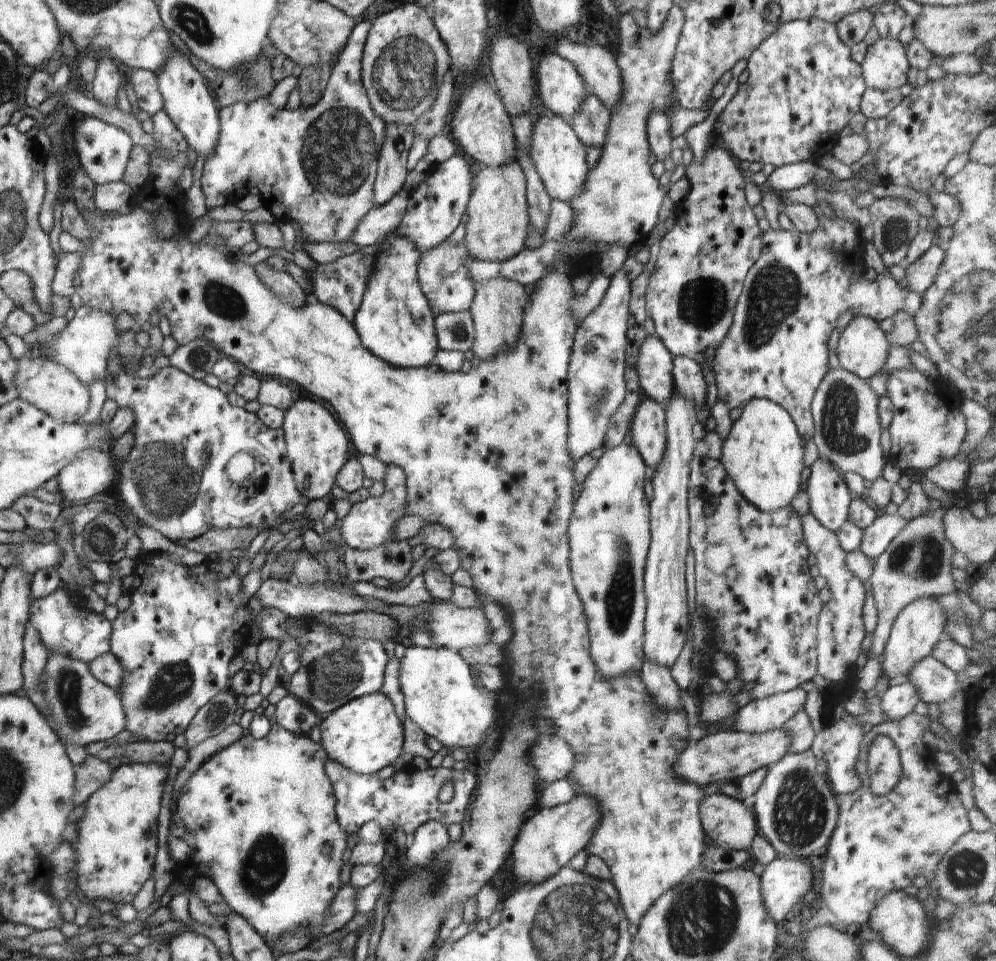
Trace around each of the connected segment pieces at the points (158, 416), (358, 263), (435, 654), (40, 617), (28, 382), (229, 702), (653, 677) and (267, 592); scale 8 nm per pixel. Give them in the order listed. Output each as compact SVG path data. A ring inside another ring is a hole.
M172 366L164 367L162 369L155 369L155 374L151 378L140 379L126 374L126 370L122 371L122 374L118 374L116 378L108 376L108 380L105 382L106 394L108 399L114 400L119 408L130 408L134 412L134 444L132 444L132 450L130 454L126 456L125 460L119 462L118 472L118 487L120 489L121 500L124 506L140 524L154 528L154 530L160 532L163 536L166 536L168 540L171 540L176 545L180 545L182 540L194 540L202 536L209 528L226 529L226 528L246 528L246 526L254 526L254 528L268 528L276 518L280 518L284 512L297 512L300 510L300 498L301 494L296 488L296 483L292 474L292 465L287 457L286 441L284 438L284 431L282 427L279 429L271 429L262 424L260 418L256 413L248 412L244 407L236 407L230 404L227 395L222 393L222 390L218 387L210 387L203 380L196 380L192 376L188 376L186 372L178 370ZM238 452L247 452L251 455L255 455L257 458L265 463L262 478L258 478L260 484L256 484L255 477L250 477L250 481L244 481L243 483L236 484L230 482L230 478L226 476L226 464L230 462L230 458Z
M358 251L340 257L327 264L317 264L315 270L308 272L311 294L310 300L335 308L351 323L363 301L363 294L368 286L368 280L374 270L375 255L364 255Z
M411 645L400 658L400 690L404 694L406 716L446 748L472 750L483 742L484 732L496 720L497 695L476 688L472 667L458 652L447 648Z
M61 581L61 586L48 596L33 599L30 606L30 622L34 624L48 652L58 652L62 656L82 660L88 665L94 659L106 655L110 650L110 636L113 625L104 618L103 613L92 612L88 608L76 606L70 594L70 586Z
M33 352L30 355L17 358L18 373L14 378L14 384L18 388L18 399L33 404L42 409L54 420L62 421L64 424L74 424L88 412L90 406L89 387L81 383L69 368L57 362L48 360L44 354Z
M229 689L218 692L208 704L199 708L193 722L185 730L188 748L198 746L210 736L220 734L227 726L234 722L238 704L236 695Z
M644 658L644 664L642 664L639 674L646 690L650 692L659 708L670 710L670 712L672 710L678 710L678 712L683 710L683 692L672 679L669 667L654 664L648 658Z
M269 578L262 582L260 588L256 592L257 600L263 609L276 608L280 612L284 612L287 617L309 616L317 618L330 614L352 614L352 612L368 611L366 600L361 598L359 594L350 594L350 592L340 592L338 589L327 588L325 585L302 586L296 581L274 580Z

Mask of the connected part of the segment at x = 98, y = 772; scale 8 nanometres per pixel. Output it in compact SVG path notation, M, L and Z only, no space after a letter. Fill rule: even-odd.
M89 755L86 760L78 765L74 765L74 790L76 790L76 802L84 805L84 802L90 798L90 795L96 790L100 790L110 778L112 778L112 768L108 762L102 762L98 758Z

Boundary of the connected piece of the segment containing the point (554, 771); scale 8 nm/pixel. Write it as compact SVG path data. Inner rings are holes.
M539 734L538 740L530 748L530 760L536 768L538 779L552 784L567 778L576 764L575 754L570 744L554 734Z

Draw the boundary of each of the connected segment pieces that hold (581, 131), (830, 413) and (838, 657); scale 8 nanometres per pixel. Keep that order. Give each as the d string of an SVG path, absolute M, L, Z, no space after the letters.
M588 92L580 110L572 116L571 127L585 147L602 148L610 124L611 111Z
M842 367L829 368L826 376L822 378L820 386L816 388L812 404L810 404L814 423L814 436L812 436L812 439L818 448L819 458L830 461L841 474L856 472L864 480L874 482L884 472L886 462L884 462L884 452L882 452L882 445L880 444L883 428L878 414L878 399L879 396L870 388L868 380L856 376Z
M808 512L802 520L802 534L807 550L814 554L817 563L814 572L826 578L826 585L831 598L823 605L817 620L817 673L828 682L844 682L850 678L852 668L856 668L856 660L862 651L862 640L866 636L864 619L862 618L866 590L864 584L846 566L846 553L840 548L838 536Z

